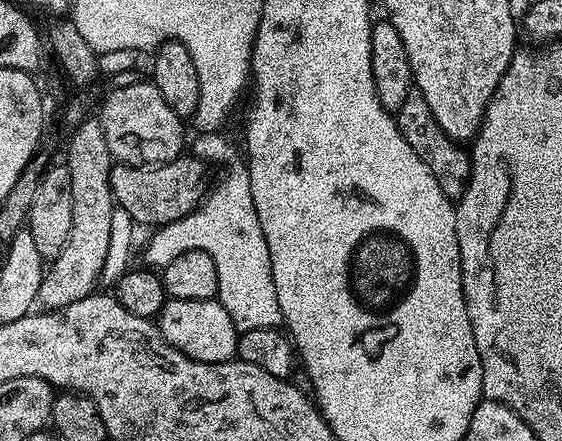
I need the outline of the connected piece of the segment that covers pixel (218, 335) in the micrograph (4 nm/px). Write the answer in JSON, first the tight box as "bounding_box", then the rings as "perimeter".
{"bounding_box":[154,299,240,365],"perimeter":[[[218,299],[165,300],[160,316],[155,318],[154,324],[166,343],[173,345],[179,353],[192,361],[221,365],[223,361],[230,361],[236,357],[236,344],[240,333],[234,319],[230,319],[230,311],[226,311],[226,307],[222,307]]]}

